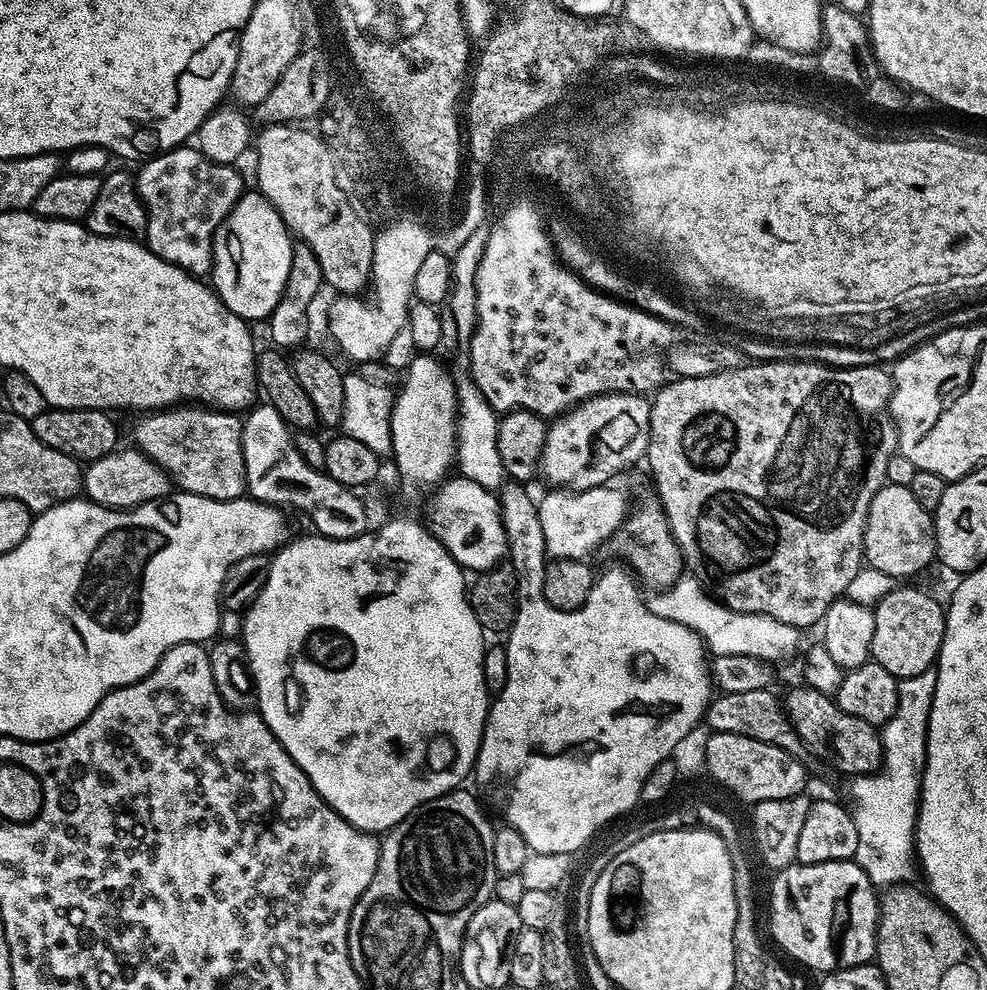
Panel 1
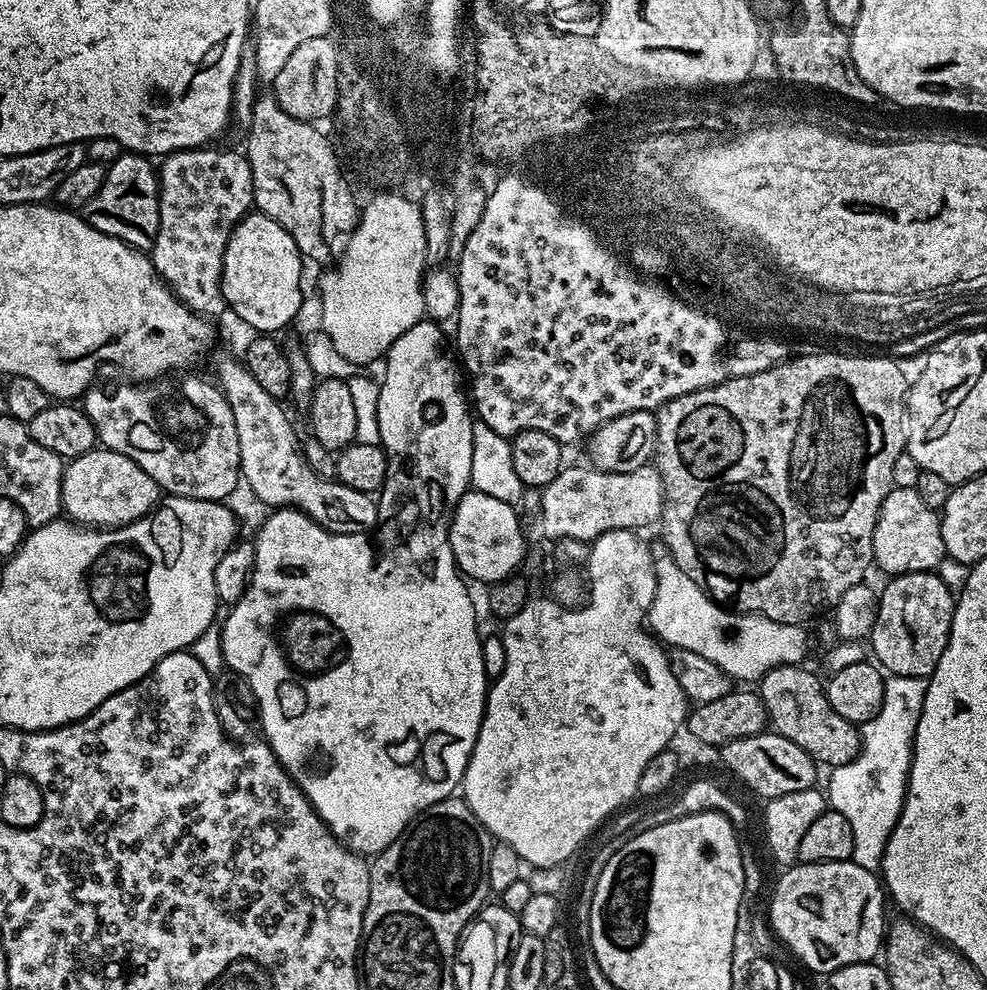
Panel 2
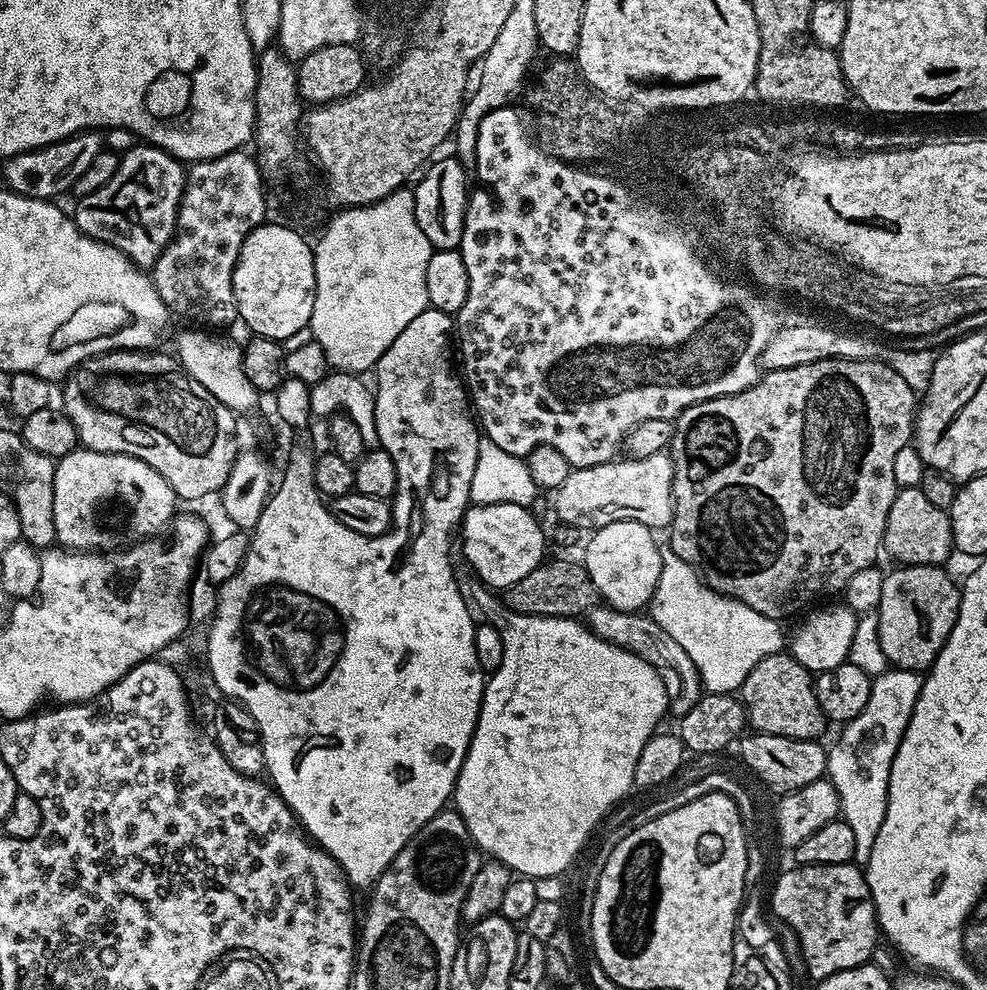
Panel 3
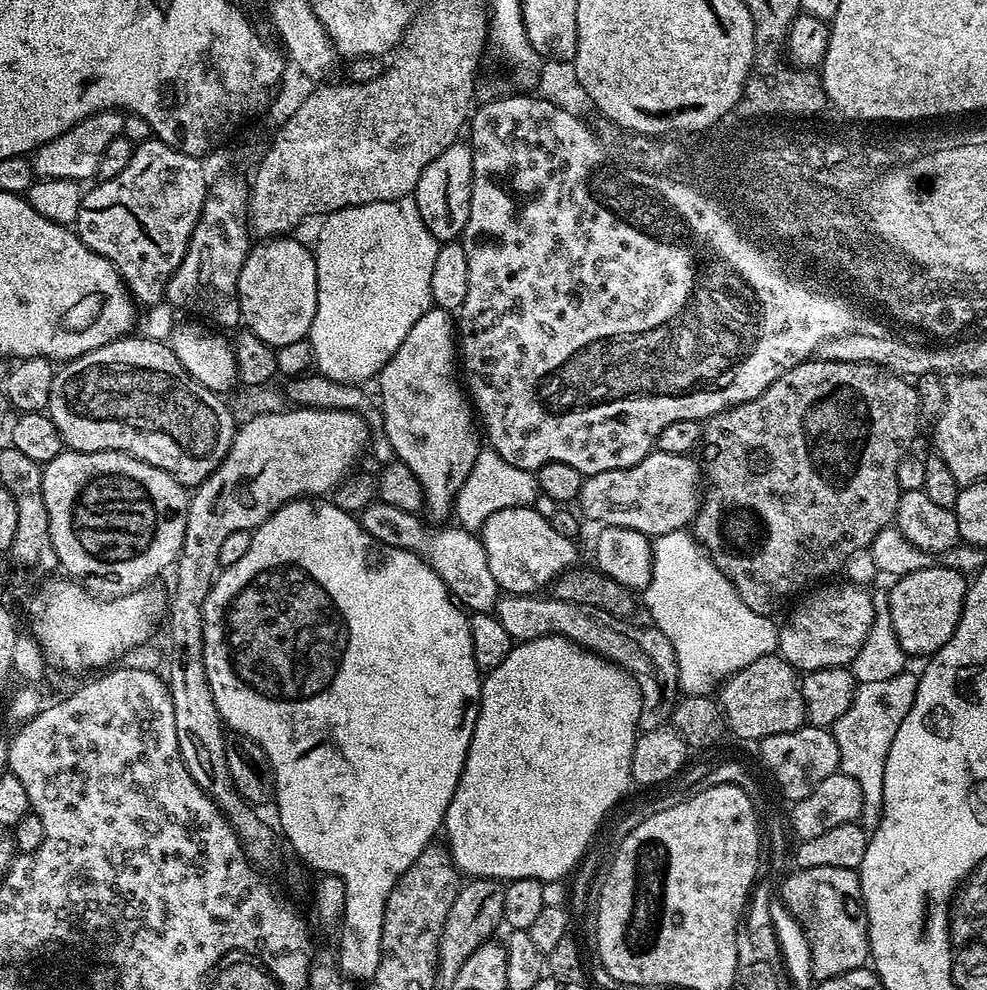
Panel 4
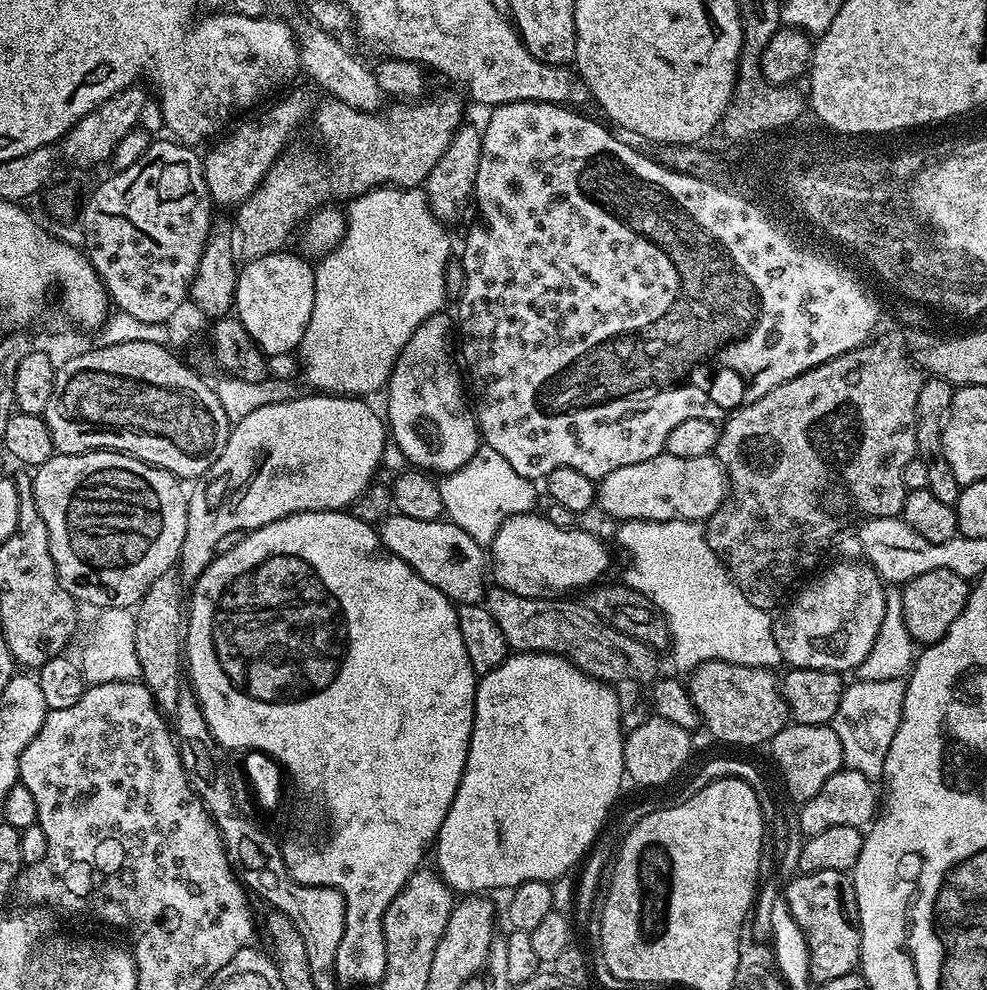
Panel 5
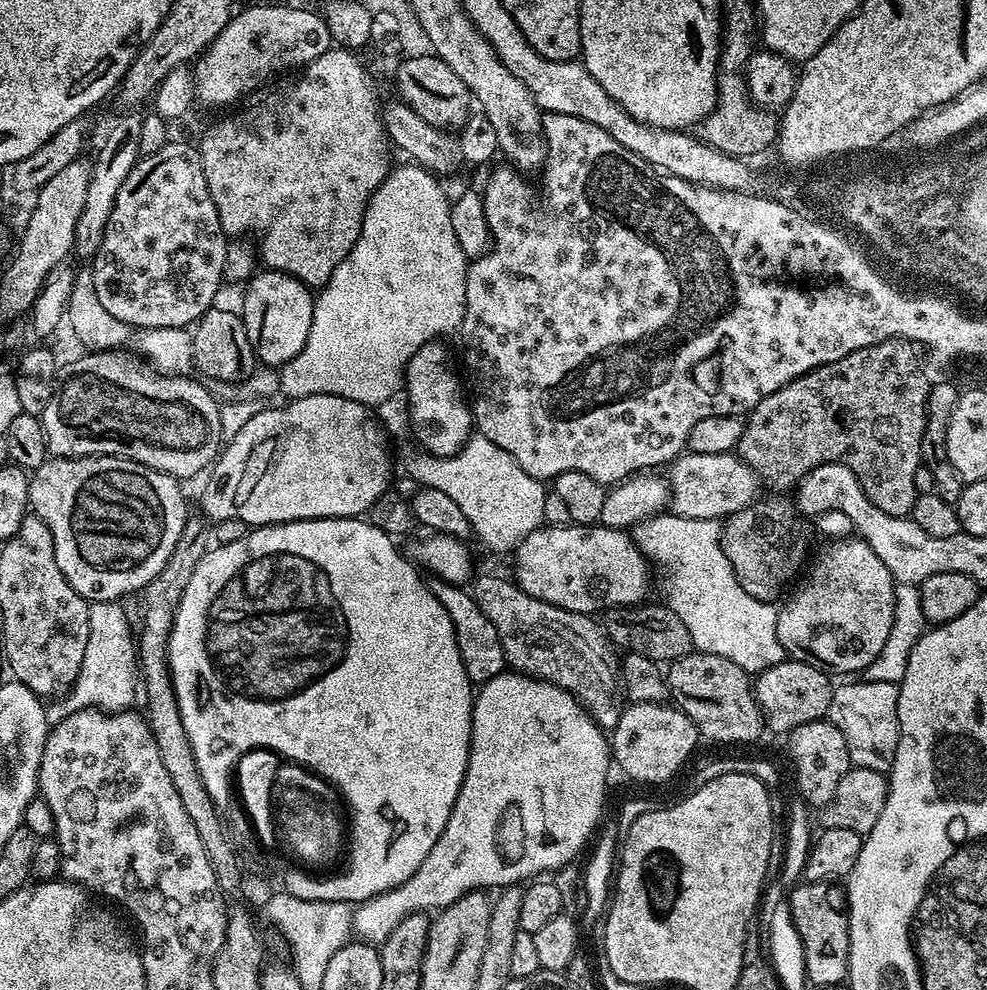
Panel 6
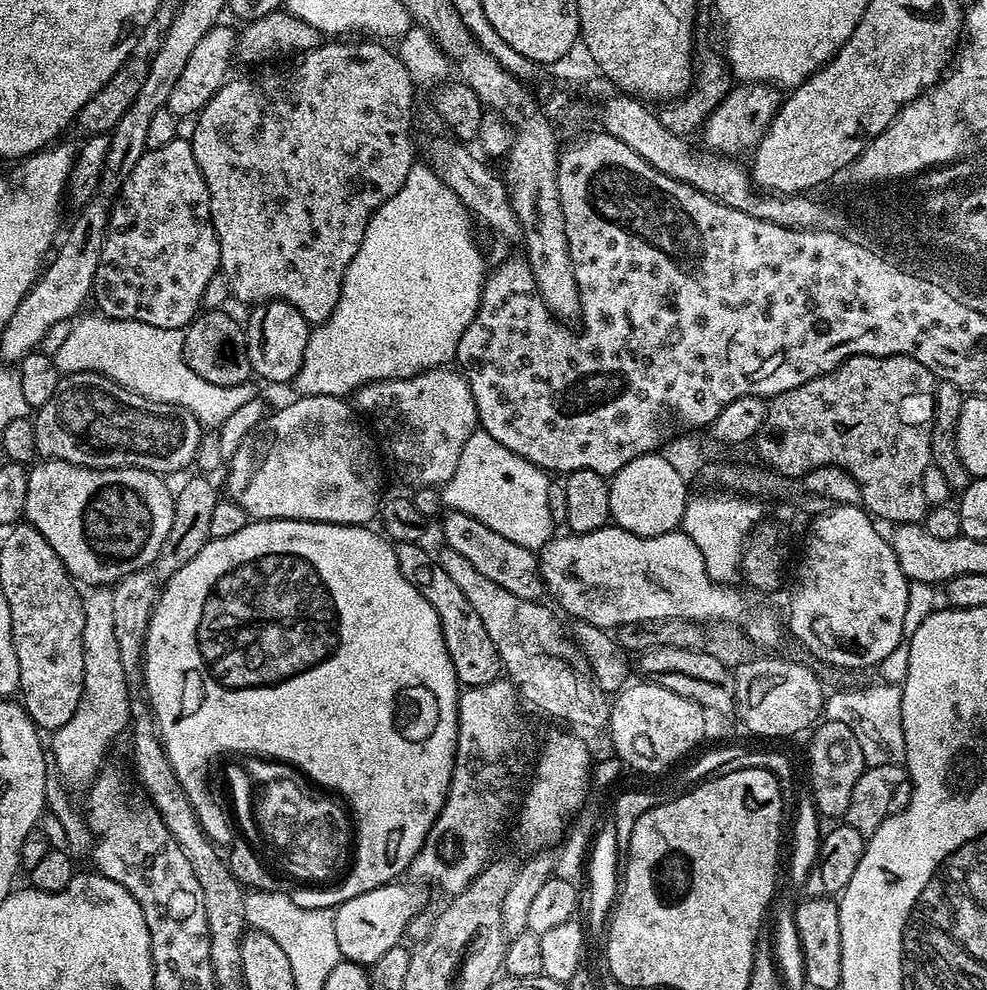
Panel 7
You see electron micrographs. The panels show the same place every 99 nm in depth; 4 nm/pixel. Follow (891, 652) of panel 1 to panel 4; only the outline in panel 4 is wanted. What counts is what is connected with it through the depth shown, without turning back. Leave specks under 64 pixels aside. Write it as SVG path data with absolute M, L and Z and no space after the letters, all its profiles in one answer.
M929 566L922 570L914 570L899 577L893 583L896 585L888 588L894 634L897 635L898 644L908 658L931 657L932 653L946 646L960 621L969 581L965 573L947 566L939 567Z

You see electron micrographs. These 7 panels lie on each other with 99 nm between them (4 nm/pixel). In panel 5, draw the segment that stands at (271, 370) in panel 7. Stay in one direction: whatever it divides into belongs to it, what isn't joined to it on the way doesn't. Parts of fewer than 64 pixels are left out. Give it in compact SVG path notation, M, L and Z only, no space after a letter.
M281 250L274 254L266 254L262 258L249 260L239 269L236 278L236 302L234 315L246 326L250 338L267 357L274 354L295 353L302 342L302 334L306 334L306 326L310 322L310 310L314 310L314 282L318 272L300 256L295 256L289 250Z

